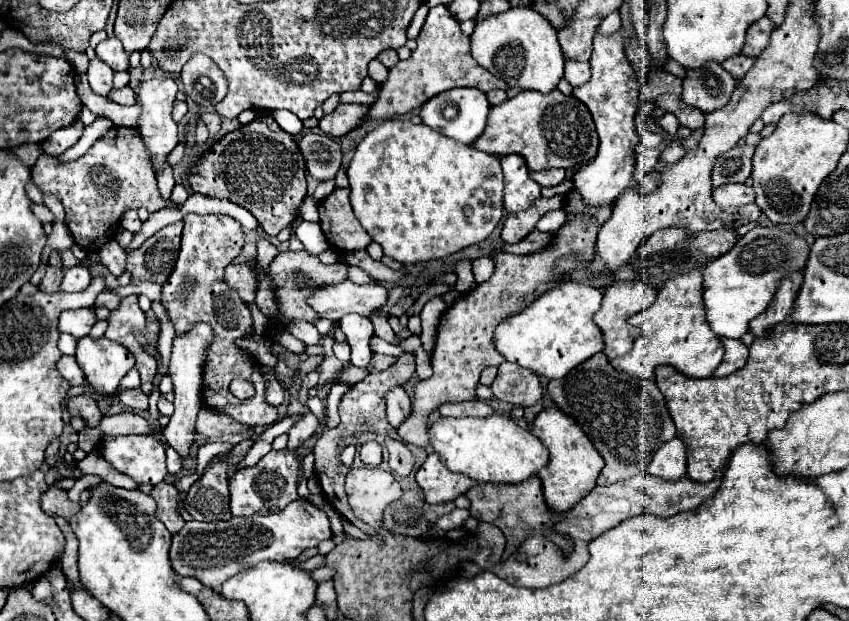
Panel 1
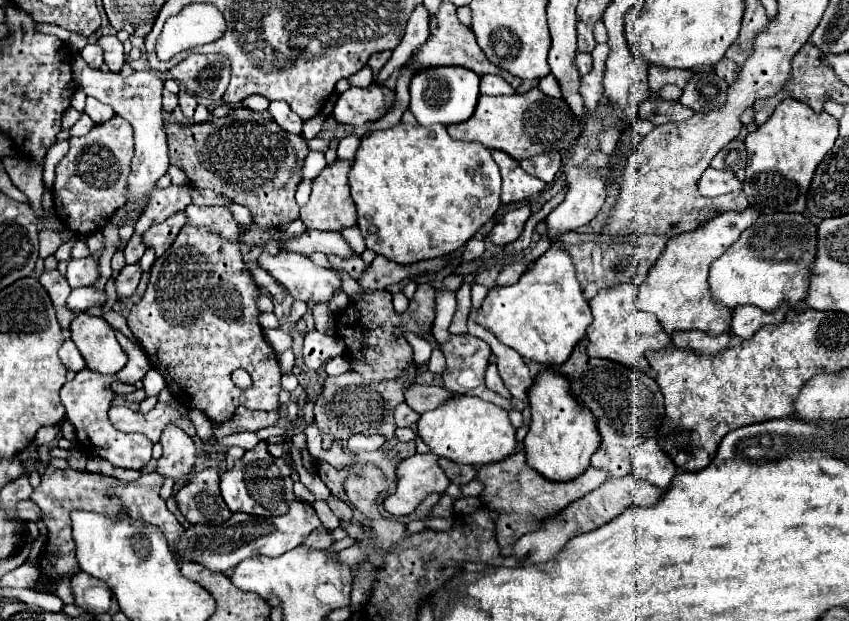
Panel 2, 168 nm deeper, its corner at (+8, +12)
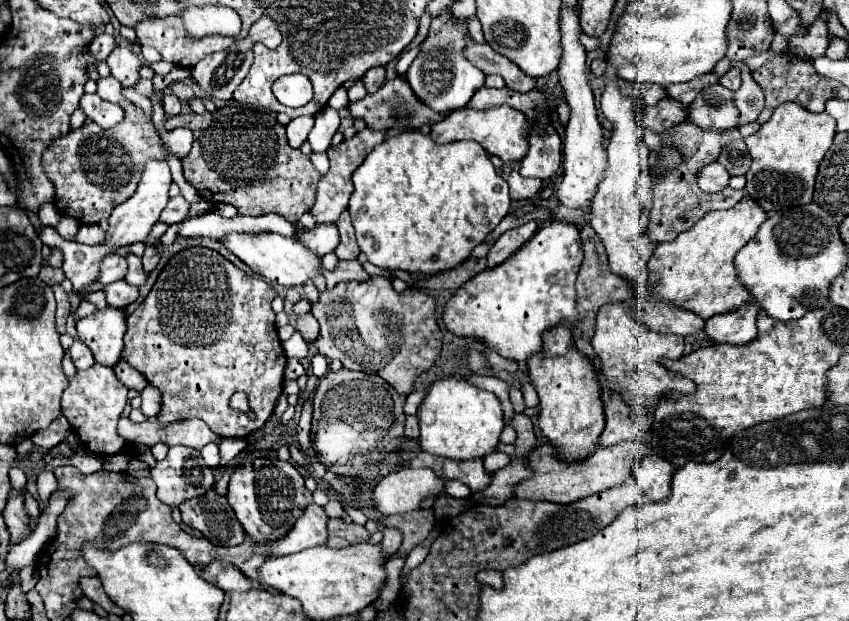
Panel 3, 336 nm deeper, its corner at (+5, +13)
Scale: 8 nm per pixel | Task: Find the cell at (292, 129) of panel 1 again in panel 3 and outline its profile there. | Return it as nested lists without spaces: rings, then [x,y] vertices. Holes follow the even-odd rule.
[[[299,116],[287,124],[287,138],[289,146],[301,148],[301,144],[307,140],[309,132],[313,128],[313,116]]]

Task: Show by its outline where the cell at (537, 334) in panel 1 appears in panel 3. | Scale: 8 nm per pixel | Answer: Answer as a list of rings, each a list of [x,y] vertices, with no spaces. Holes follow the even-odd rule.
[[[569,222],[543,226],[507,262],[467,280],[443,308],[443,322],[459,338],[475,338],[507,360],[527,360],[541,350],[541,334],[567,322],[573,328],[575,280],[583,262],[579,230]]]

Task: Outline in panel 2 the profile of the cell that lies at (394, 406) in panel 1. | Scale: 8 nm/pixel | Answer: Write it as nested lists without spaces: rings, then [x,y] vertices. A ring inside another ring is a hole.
[[[400,403],[400,405],[394,409],[394,425],[396,425],[396,427],[414,425],[418,419],[420,419],[420,415],[418,415],[416,411],[412,411],[412,409],[408,407],[408,403]]]

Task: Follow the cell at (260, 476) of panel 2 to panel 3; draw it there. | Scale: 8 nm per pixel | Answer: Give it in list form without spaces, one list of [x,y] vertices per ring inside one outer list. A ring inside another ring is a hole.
[[[253,458],[249,464],[239,466],[229,478],[227,500],[253,542],[275,542],[283,538],[295,526],[303,510],[313,504],[313,496],[305,488],[305,478],[299,470],[275,458]]]

